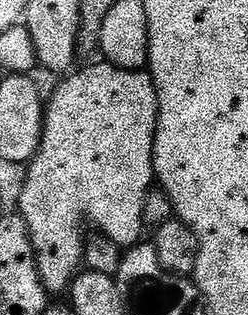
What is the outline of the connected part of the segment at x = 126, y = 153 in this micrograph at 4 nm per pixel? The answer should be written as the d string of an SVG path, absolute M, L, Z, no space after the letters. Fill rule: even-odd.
M99 64L69 72L63 78L65 81L53 91L52 98L47 98L44 134L40 136L40 146L27 166L28 174L20 189L18 212L30 231L30 243L34 243L44 288L52 295L67 294L81 268L86 240L84 221L89 221L96 228L93 230L121 247L141 244L143 237L140 236L146 233L142 207L146 207L146 195L154 187L152 160L158 123L156 85L147 71Z

